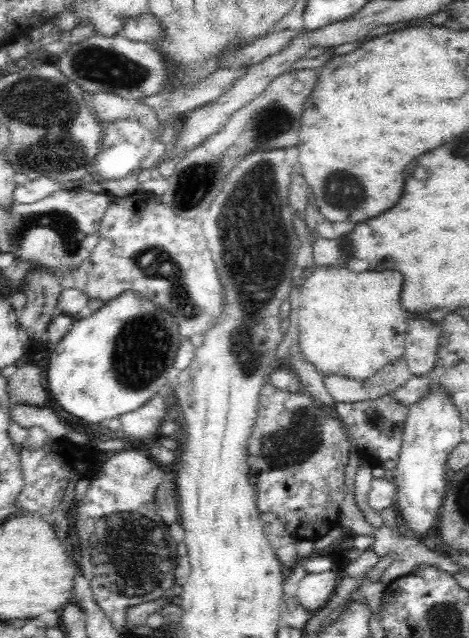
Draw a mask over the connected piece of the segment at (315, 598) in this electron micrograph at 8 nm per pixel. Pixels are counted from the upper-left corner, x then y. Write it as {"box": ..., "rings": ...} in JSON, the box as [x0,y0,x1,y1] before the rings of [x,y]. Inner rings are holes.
{"box":[295,568,338,611],"rings":[[[338,568],[327,572],[306,574],[298,580],[295,597],[308,611],[324,607],[338,585]]]}

